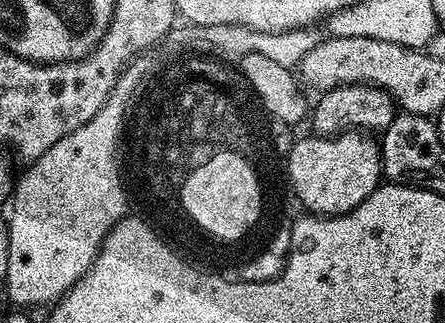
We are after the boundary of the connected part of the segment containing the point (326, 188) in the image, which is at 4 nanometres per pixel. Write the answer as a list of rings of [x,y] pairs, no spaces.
[[[347,130],[337,135],[310,134],[307,140],[293,141],[290,160],[286,163],[289,185],[294,188],[297,203],[307,213],[320,216],[343,216],[364,202],[383,183],[383,149],[373,135],[362,130]]]

